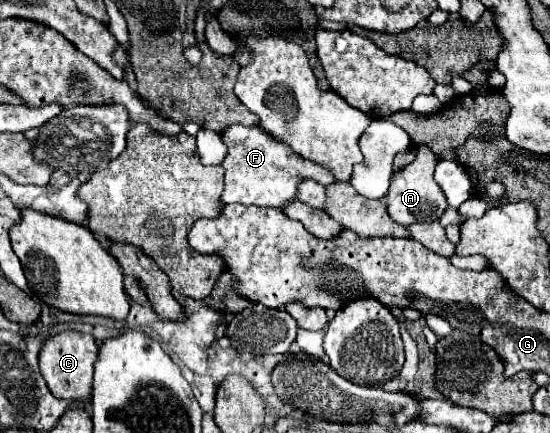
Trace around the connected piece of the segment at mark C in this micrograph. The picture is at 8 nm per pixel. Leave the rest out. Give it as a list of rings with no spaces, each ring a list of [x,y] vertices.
[[[61,331],[43,343],[39,351],[39,369],[41,375],[49,387],[49,391],[55,397],[71,399],[73,403],[85,401],[91,395],[91,383],[93,383],[93,363],[97,359],[97,343],[89,333],[79,331]]]

